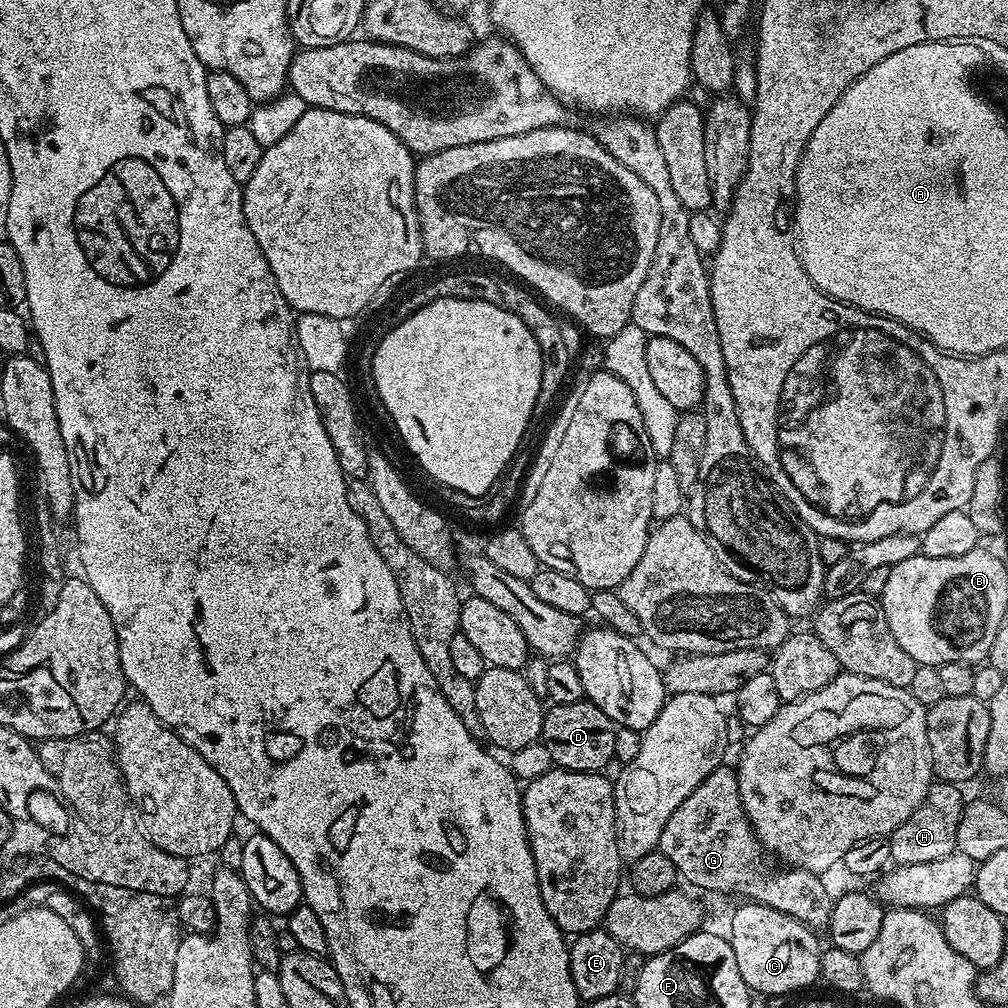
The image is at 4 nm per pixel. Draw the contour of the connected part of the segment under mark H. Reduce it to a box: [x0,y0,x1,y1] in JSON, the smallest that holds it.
[887,782,966,865]

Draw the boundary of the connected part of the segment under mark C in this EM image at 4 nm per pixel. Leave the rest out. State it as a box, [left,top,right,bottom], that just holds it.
[730,902,822,996]

